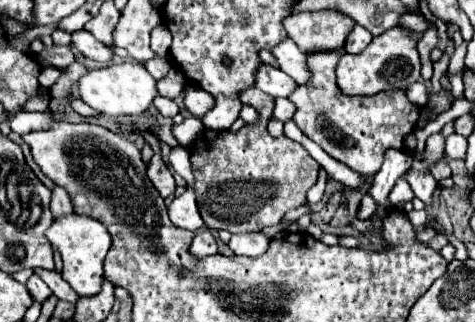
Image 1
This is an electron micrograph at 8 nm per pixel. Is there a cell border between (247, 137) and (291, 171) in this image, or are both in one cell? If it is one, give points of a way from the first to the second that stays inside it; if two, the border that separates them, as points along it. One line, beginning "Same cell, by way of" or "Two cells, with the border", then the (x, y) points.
Same cell, by way of (270, 151)

